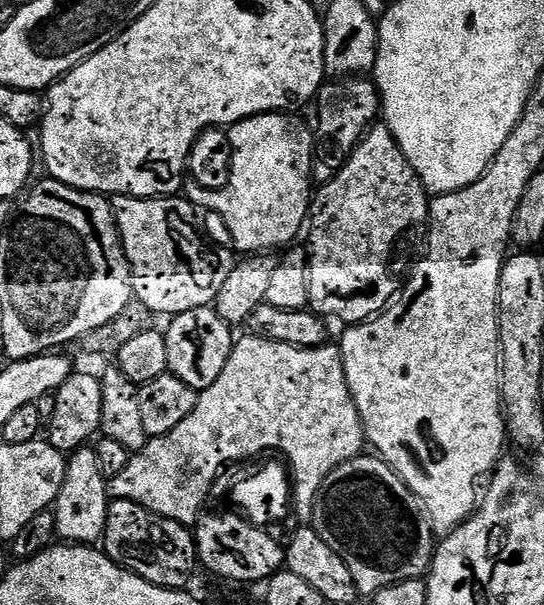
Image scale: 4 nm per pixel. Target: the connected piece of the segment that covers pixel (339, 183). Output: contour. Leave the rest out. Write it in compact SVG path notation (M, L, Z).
M384 125L370 126L360 136L357 146L349 152L339 170L325 185L311 199L311 226L308 228L307 242L309 307L322 317L334 315L342 319L345 325L364 323L370 317L380 315L394 298L395 287L393 291L393 279L389 276L393 242L404 231L412 227L424 228L428 224L431 199L415 169L407 161L403 149L399 149L395 137Z

